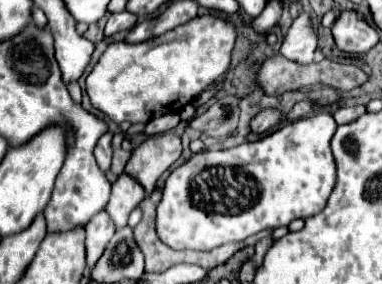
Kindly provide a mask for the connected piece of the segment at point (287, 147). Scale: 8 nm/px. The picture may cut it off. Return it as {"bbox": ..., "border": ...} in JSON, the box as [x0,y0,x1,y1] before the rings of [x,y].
{"bbox":[157,113,337,251],"border":[[[331,113],[297,119],[273,131],[261,141],[243,143],[235,149],[205,151],[179,165],[165,181],[163,199],[157,207],[157,235],[171,249],[209,251],[225,243],[237,243],[269,227],[289,225],[297,217],[311,217],[325,207],[337,179],[337,165],[331,153],[331,137],[337,123]]]}

